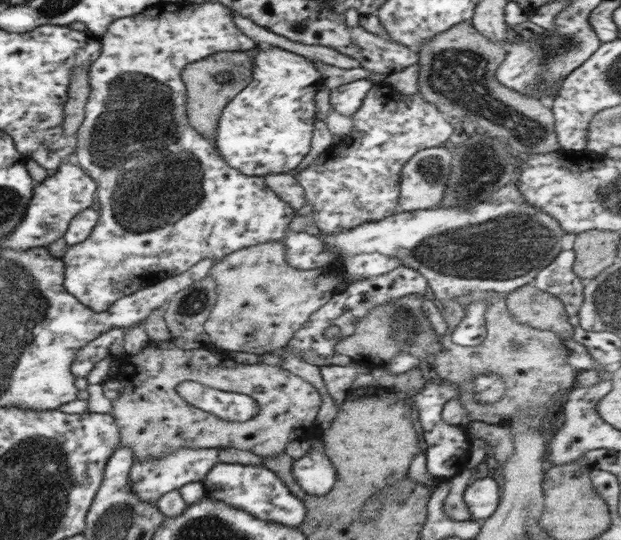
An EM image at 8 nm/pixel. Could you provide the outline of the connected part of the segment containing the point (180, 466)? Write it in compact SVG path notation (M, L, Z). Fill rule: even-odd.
M177 448L177 451L162 455L160 459L140 459L131 463L129 468L130 493L138 497L142 503L155 505L156 500L170 490L178 490L186 483L201 481L203 476L218 463L219 449Z

